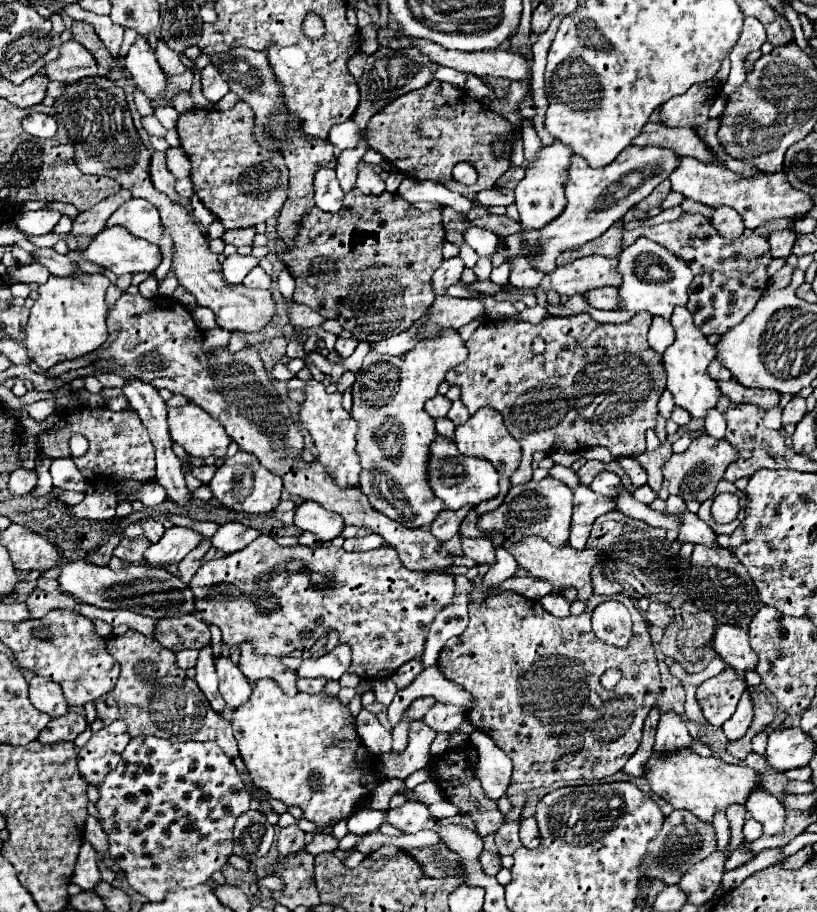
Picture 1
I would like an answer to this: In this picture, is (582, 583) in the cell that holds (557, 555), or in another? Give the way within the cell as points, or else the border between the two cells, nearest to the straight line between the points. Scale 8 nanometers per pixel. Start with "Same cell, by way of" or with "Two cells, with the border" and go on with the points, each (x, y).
Same cell, by way of (568, 570)

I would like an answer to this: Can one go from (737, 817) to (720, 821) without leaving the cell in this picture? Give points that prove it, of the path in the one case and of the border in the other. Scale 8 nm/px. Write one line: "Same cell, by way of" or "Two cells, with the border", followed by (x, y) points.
Two cells, with the border (726, 813), (731, 828), (731, 840), (729, 849), (732, 851)

